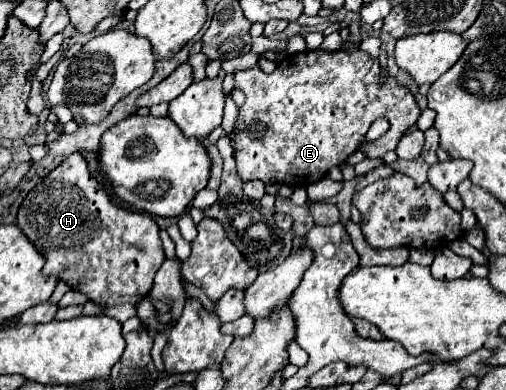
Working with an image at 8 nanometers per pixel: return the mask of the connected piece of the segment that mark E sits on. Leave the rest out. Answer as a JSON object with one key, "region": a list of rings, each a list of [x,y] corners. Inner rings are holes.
{"region":[[[315,49],[315,51],[305,51],[305,53],[295,53],[295,55],[287,55],[283,61],[279,61],[277,69],[273,73],[263,73],[259,67],[253,67],[253,69],[247,69],[247,71],[240,71],[234,75],[235,87],[241,89],[245,93],[245,103],[239,107],[239,115],[237,115],[237,121],[235,121],[235,129],[233,129],[233,135],[231,135],[231,147],[233,147],[233,155],[235,155],[235,163],[237,163],[237,175],[243,179],[243,181],[253,181],[253,179],[261,179],[265,185],[269,183],[279,183],[279,185],[293,185],[293,187],[307,187],[311,183],[315,183],[317,179],[325,177],[327,171],[331,167],[337,167],[337,165],[343,165],[347,161],[347,157],[359,149],[359,145],[363,143],[365,139],[365,133],[367,129],[371,127],[371,123],[379,117],[385,117],[389,123],[391,123],[391,129],[377,141],[369,143],[367,145],[367,157],[377,157],[381,159],[387,151],[393,151],[397,141],[403,137],[403,133],[415,125],[417,117],[421,115],[421,109],[417,107],[411,91],[407,87],[401,87],[397,85],[395,79],[387,79],[387,83],[383,87],[379,87],[379,63],[373,61],[365,51],[357,49],[357,51],[323,51],[323,49]]]}

